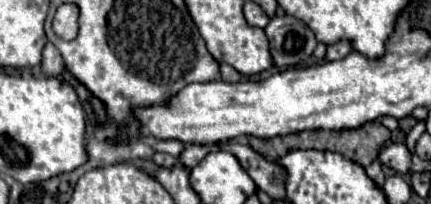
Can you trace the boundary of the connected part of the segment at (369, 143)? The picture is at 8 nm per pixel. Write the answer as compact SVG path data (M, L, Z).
M379 121L367 123L359 129L351 131L303 131L287 137L287 149L321 149L335 151L367 167L377 159L379 149L391 139L391 131L383 127Z

